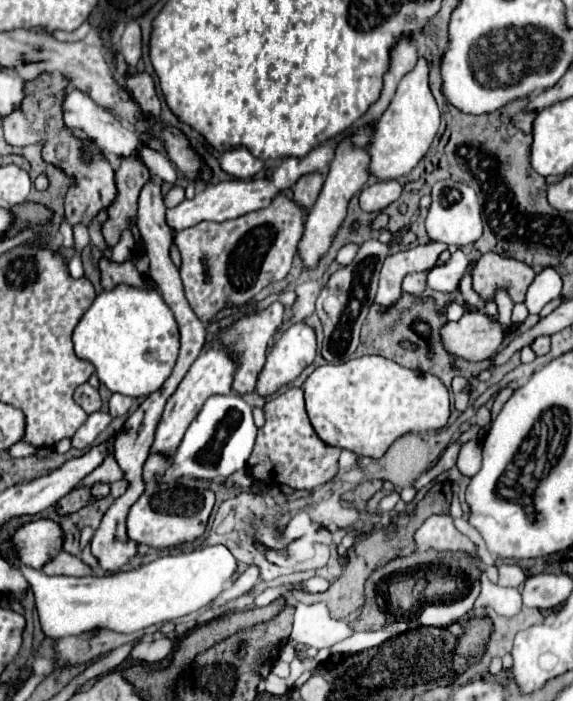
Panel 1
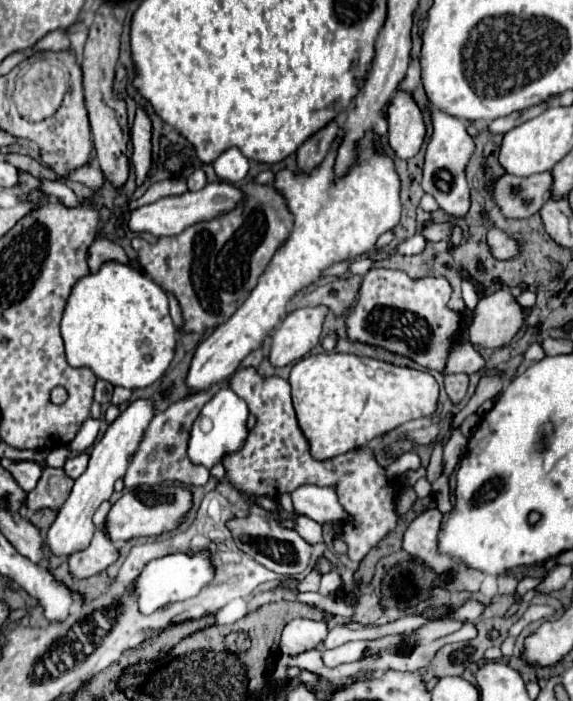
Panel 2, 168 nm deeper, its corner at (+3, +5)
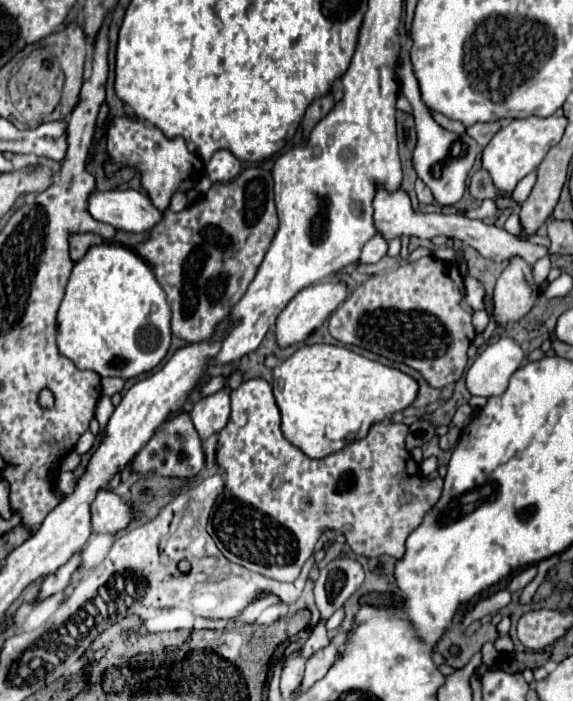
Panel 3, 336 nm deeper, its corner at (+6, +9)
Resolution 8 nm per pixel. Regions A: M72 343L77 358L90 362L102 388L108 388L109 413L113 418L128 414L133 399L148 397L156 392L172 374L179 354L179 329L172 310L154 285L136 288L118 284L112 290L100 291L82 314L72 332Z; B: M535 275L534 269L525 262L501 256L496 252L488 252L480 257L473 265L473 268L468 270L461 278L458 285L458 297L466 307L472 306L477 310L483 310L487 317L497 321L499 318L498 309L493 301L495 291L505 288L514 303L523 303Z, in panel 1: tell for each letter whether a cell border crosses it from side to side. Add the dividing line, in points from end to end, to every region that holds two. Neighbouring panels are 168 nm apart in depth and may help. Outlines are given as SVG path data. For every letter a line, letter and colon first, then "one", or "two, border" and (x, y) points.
A: two, border (109, 394), (111, 392), (124, 393), (132, 399)
B: two, border (469, 270), (472, 289), (485, 302), (483, 309)

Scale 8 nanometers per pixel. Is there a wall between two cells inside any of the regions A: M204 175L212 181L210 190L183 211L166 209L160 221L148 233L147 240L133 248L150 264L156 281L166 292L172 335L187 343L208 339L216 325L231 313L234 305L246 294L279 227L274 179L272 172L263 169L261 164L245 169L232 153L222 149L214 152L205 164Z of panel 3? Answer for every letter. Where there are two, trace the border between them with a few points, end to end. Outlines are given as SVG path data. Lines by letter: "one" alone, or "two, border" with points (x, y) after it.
A: two, border (243, 169), (231, 180), (214, 181), (212, 183)

